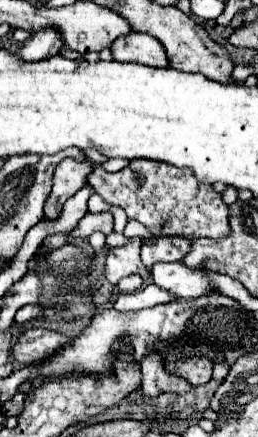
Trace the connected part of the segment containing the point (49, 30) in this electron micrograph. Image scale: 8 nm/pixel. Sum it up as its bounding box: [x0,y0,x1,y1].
[16,26,62,62]

